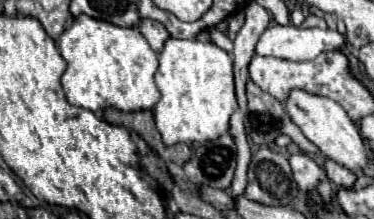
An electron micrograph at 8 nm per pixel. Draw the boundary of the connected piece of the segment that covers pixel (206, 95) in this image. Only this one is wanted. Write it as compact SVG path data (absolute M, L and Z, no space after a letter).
M202 31L195 39L169 37L165 41L163 51L159 53L159 69L155 73L155 83L161 91L161 99L153 107L153 113L165 145L191 143L191 141L203 143L203 141L217 139L219 135L229 131L229 117L237 109L237 99L233 89L233 61L227 51L219 49L215 43L211 42L208 31Z

